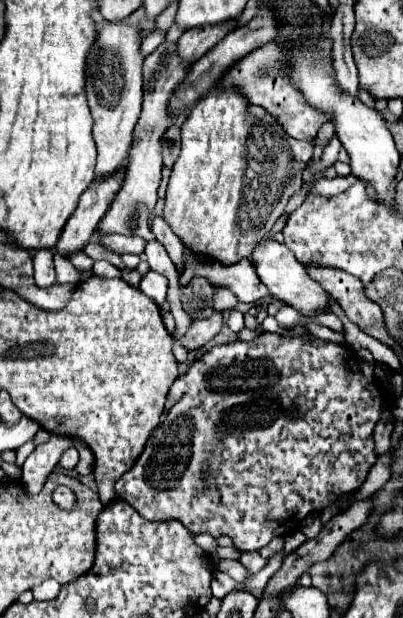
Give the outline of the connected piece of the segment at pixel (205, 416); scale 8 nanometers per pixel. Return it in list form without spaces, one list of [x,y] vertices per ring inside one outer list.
[[[263,333],[263,335],[255,337],[253,341],[233,341],[233,343],[225,343],[225,345],[215,345],[213,349],[203,353],[187,369],[185,375],[181,375],[173,381],[171,395],[175,395],[175,391],[181,391],[181,389],[189,389],[189,391],[183,393],[167,413],[163,413],[161,423],[153,429],[143,453],[135,461],[135,465],[127,473],[123,473],[123,477],[119,477],[119,481],[115,483],[117,497],[125,497],[125,501],[129,505],[133,505],[143,519],[149,519],[149,521],[177,519],[195,535],[199,535],[199,533],[209,533],[213,537],[229,535],[239,551],[259,551],[273,537],[289,535],[291,531],[299,529],[305,515],[329,507],[343,493],[357,491],[363,485],[363,481],[367,479],[367,473],[377,459],[377,455],[373,451],[371,435],[373,435],[373,427],[375,427],[385,403],[377,389],[377,383],[367,381],[361,375],[357,363],[359,363],[359,359],[349,347],[337,345],[331,341],[321,341],[317,337],[307,341],[305,337],[281,337],[277,333]]]

